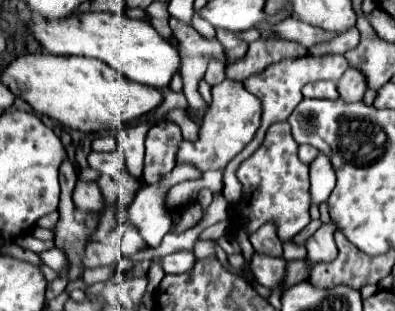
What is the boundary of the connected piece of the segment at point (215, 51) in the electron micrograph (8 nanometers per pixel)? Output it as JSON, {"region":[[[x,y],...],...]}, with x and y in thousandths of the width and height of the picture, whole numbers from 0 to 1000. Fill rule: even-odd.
{"region":[[[430,55],[430,93],[441,119],[456,132],[456,241],[466,260],[466,305],[476,318],[476,338],[491,350],[516,350],[516,318],[501,299],[501,267],[516,254],[516,228],[532,183],[567,196],[562,145],[552,138],[552,125],[506,119],[496,93],[456,74],[441,55]]]}

